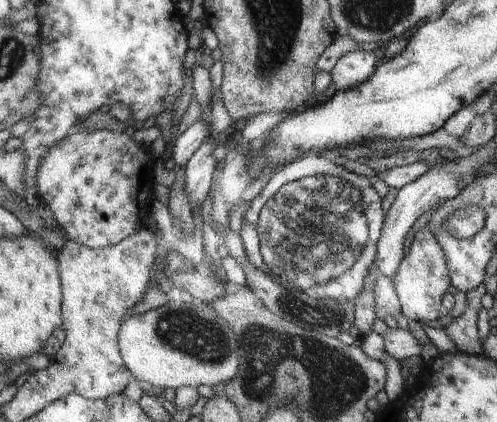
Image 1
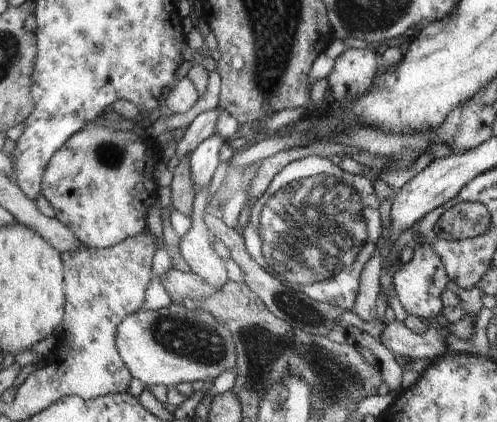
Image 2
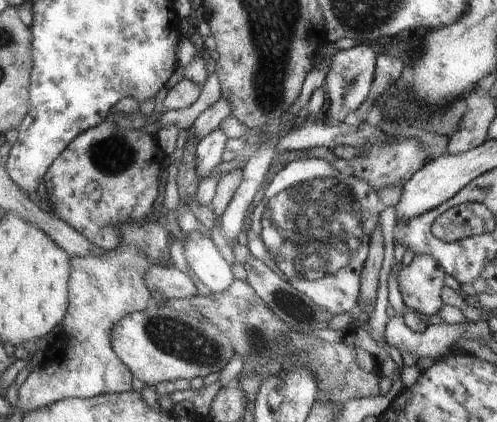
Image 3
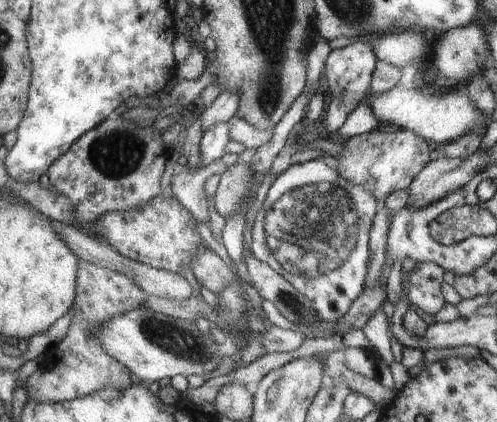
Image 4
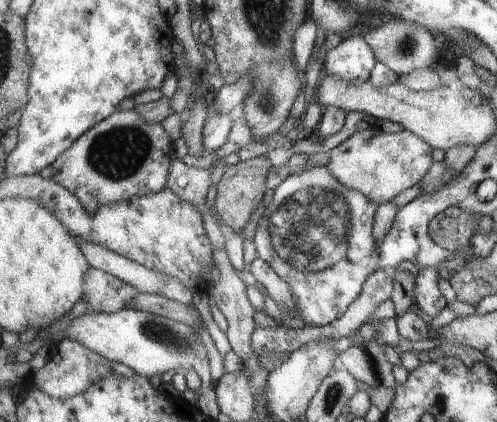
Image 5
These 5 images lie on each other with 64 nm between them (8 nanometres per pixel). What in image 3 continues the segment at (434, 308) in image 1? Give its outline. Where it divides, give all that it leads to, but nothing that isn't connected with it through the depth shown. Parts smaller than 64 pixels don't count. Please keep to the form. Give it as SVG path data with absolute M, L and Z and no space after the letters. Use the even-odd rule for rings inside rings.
M415 256L409 266L399 268L399 290L407 310L419 314L437 314L443 306L441 288L445 268L431 256Z

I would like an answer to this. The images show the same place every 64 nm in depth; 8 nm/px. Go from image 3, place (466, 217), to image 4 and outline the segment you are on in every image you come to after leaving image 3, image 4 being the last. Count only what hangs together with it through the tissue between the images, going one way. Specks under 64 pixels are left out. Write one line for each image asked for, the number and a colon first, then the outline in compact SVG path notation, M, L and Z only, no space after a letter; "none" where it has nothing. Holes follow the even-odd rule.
4: M475 206L449 208L441 212L437 218L429 222L429 236L441 246L453 246L467 240L471 236L469 222L475 218L475 212L477 212Z

